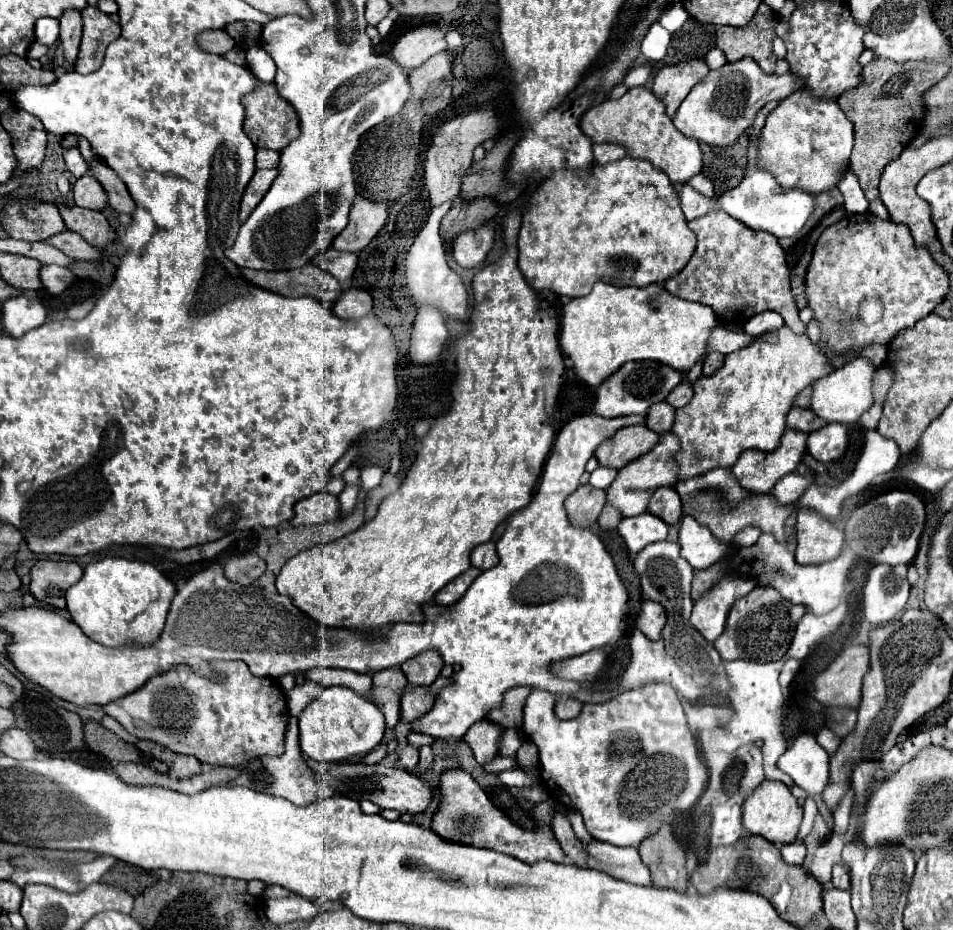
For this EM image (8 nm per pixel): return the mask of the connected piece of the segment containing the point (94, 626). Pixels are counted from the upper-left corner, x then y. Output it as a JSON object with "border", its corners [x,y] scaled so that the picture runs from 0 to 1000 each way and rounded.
{"border":[[[111,599],[88,610],[86,623],[69,638],[69,655],[76,668],[105,694],[124,696],[132,689],[155,694],[166,687],[183,638],[183,629],[162,608]]]}

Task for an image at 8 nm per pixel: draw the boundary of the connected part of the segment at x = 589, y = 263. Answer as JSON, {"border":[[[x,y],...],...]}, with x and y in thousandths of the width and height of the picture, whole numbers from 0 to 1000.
{"border":[[[655,169],[651,173],[638,175],[638,177],[619,177],[613,184],[600,184],[600,182],[588,182],[581,188],[577,188],[554,214],[554,225],[550,227],[548,233],[548,244],[546,244],[546,253],[544,253],[544,287],[550,294],[552,302],[562,311],[562,313],[579,313],[592,319],[609,319],[609,317],[617,317],[621,306],[625,302],[634,302],[634,304],[642,304],[648,309],[678,309],[682,304],[697,304],[699,300],[703,300],[705,296],[709,296],[726,276],[730,266],[730,257],[728,251],[722,246],[720,242],[720,233],[714,225],[714,214],[711,208],[707,203],[707,199],[703,197],[701,188],[693,182],[686,182],[682,173],[674,173],[674,171],[663,171],[663,169]]]}

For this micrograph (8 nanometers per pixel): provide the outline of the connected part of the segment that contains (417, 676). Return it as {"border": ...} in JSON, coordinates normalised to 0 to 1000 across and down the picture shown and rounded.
{"border":[[[445,700],[420,715],[428,734],[439,737],[439,739],[451,739],[458,732],[458,728],[462,726],[464,717],[466,717],[466,711],[455,700]]]}

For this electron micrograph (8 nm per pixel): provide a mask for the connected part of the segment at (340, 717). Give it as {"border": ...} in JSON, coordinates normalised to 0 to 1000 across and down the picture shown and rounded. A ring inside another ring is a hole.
{"border":[[[342,739],[336,749],[321,758],[313,773],[317,810],[340,820],[353,820],[378,810],[388,810],[399,801],[403,790],[403,769],[399,762],[388,752],[374,747],[363,739]]]}

